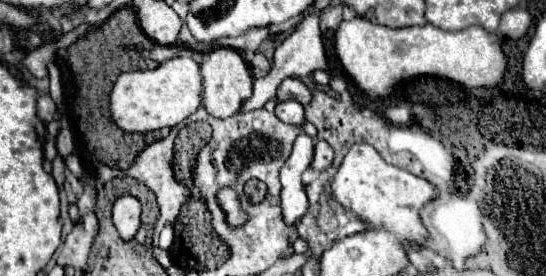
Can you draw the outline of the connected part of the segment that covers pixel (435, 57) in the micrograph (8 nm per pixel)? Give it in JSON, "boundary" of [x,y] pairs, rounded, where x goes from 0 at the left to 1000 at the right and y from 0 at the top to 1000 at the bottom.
{"boundary":[[[652,58],[648,72],[623,80],[612,174],[641,283],[681,355],[711,348],[725,304],[758,275],[806,275],[857,319],[901,319],[927,261],[916,138],[879,94],[861,94],[842,116],[817,116],[788,87],[711,101]]]}

